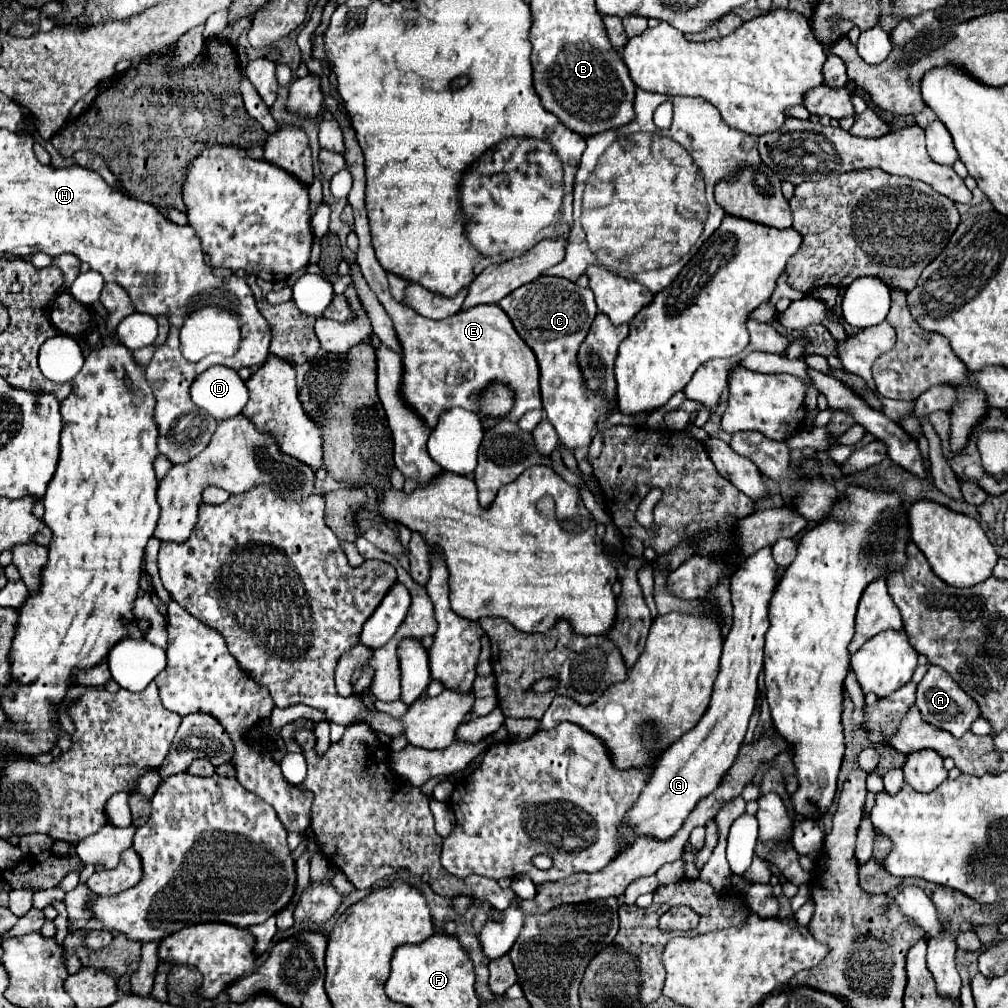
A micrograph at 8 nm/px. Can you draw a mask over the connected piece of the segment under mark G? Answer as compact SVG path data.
M767 545L755 555L747 557L743 565L731 575L733 625L723 645L721 671L713 687L711 705L701 717L701 721L659 757L659 763L655 765L649 783L627 813L627 827L623 829L627 847L639 835L653 835L663 839L679 831L679 827L695 809L699 799L713 793L727 769L733 765L755 707L757 679L763 671L763 635L769 629L767 605L777 585L777 571L779 567L773 561L771 547Z

